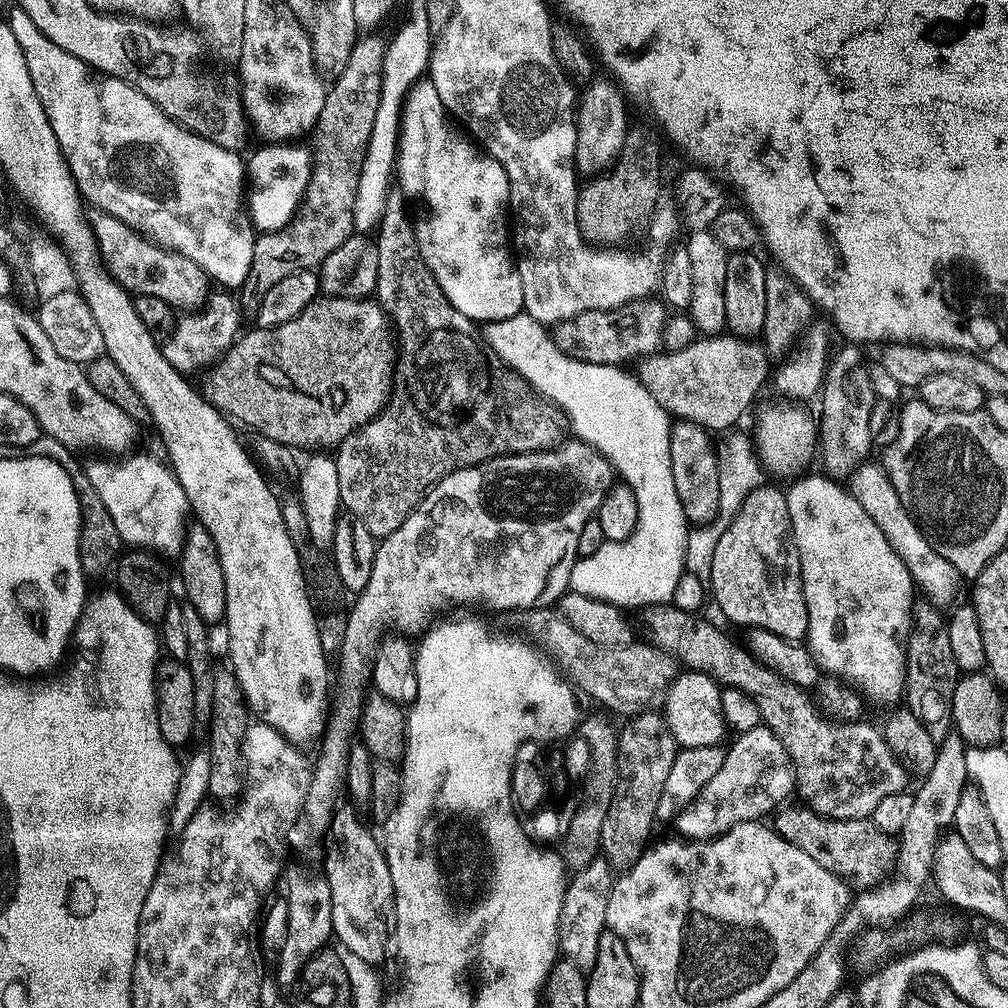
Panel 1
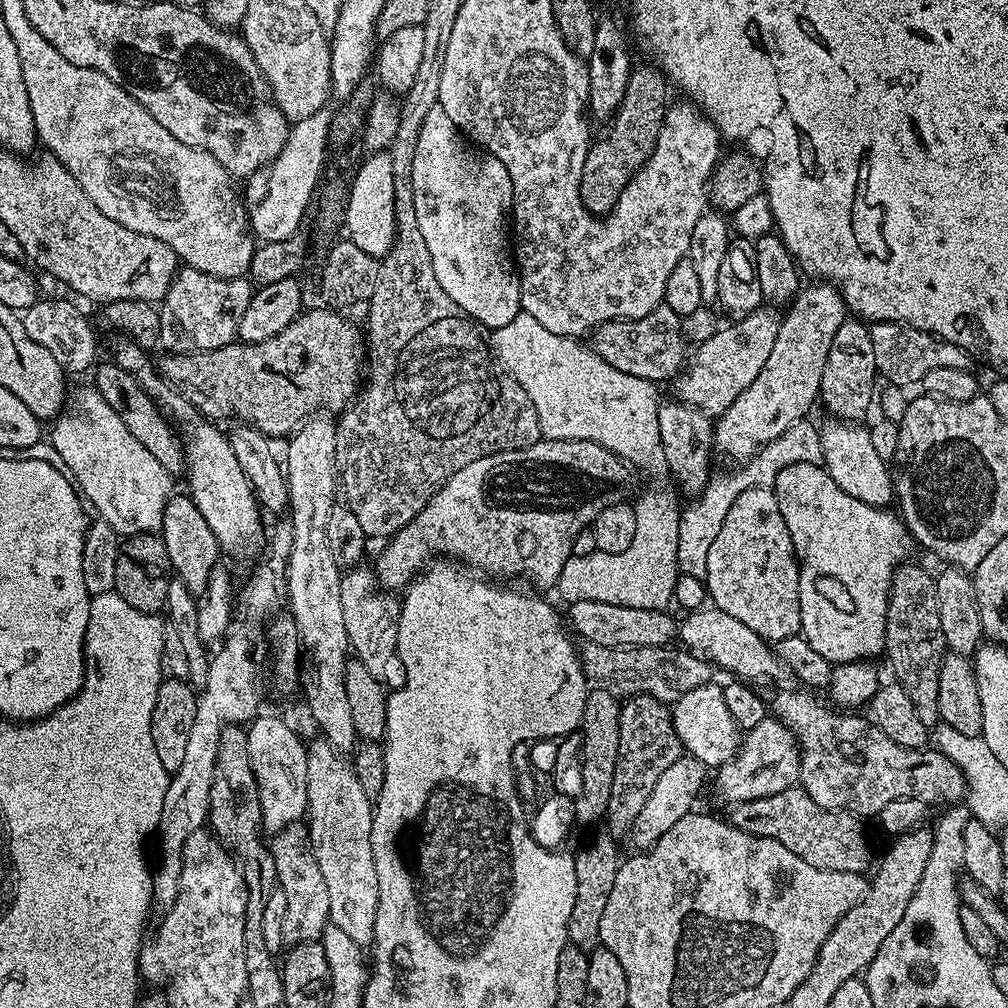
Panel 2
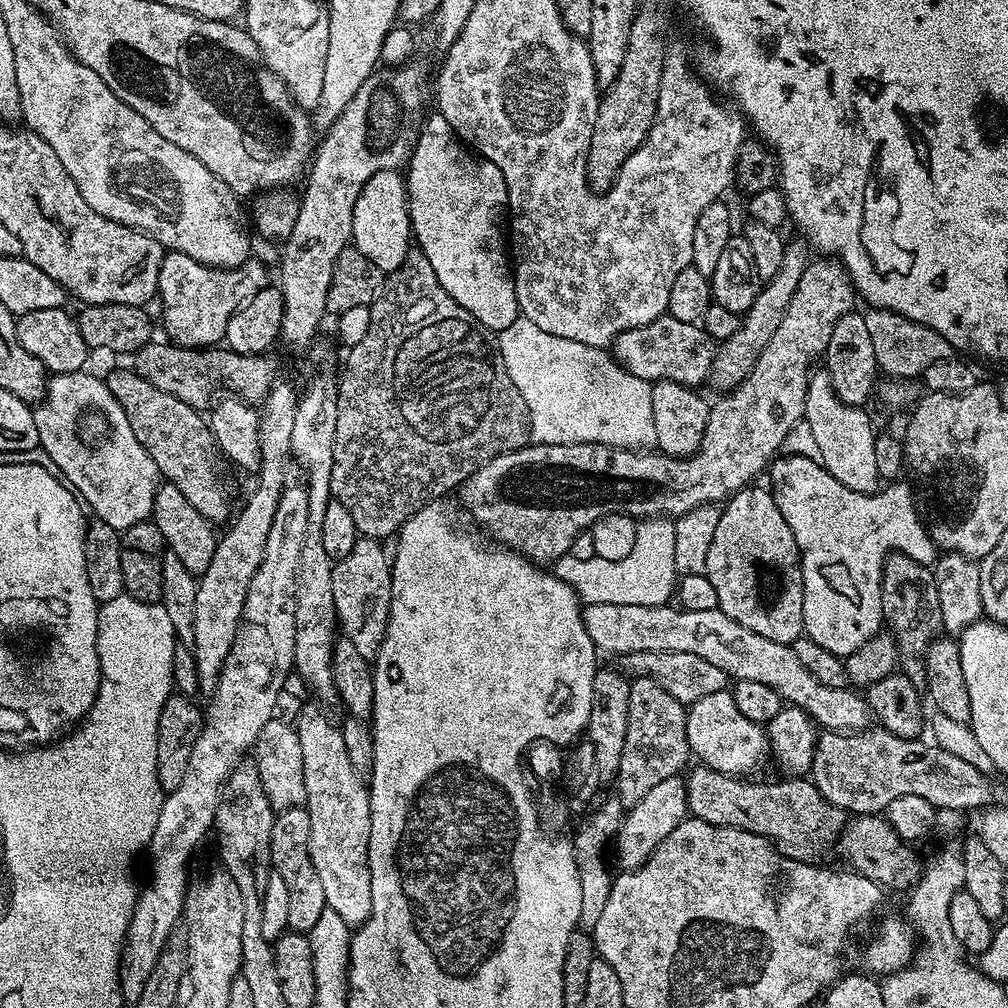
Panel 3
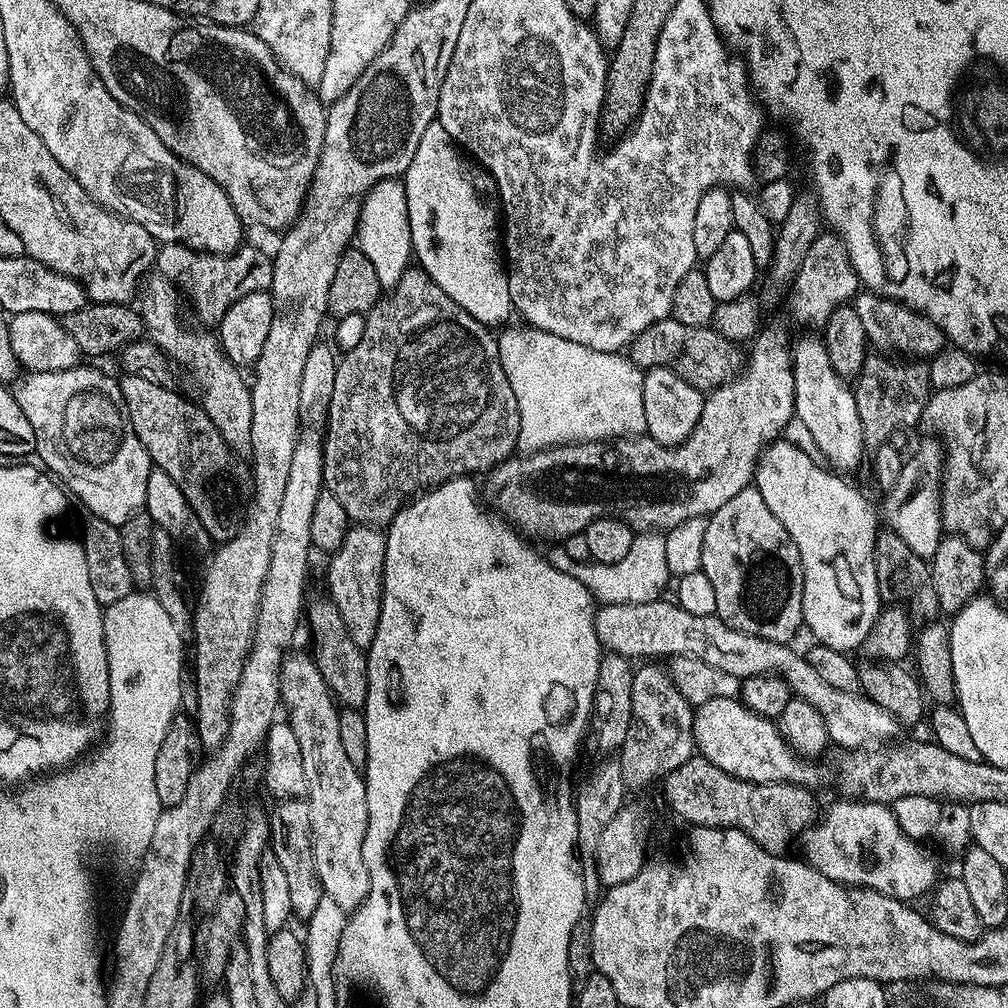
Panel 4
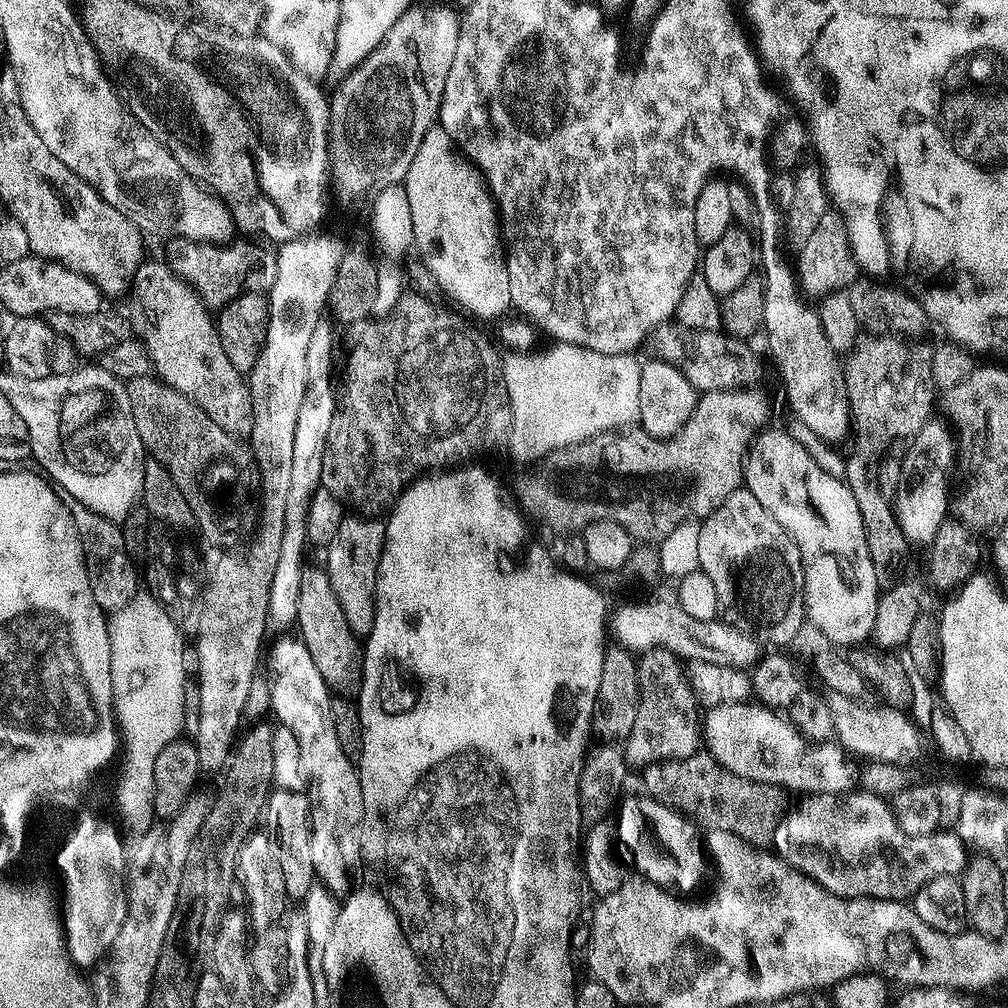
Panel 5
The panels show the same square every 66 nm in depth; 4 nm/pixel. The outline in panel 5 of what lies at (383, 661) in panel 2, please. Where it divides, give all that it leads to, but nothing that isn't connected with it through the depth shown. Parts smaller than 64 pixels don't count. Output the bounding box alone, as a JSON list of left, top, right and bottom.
[326,514,385,638]

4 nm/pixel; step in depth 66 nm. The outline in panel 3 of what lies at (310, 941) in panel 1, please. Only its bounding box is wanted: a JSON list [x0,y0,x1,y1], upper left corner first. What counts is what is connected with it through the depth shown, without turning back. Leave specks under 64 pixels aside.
[270,807,326,934]

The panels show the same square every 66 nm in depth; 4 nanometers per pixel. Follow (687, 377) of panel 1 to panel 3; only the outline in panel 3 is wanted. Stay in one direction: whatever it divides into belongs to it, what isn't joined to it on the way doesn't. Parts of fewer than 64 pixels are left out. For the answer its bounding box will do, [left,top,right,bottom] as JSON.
[710,239,810,390]

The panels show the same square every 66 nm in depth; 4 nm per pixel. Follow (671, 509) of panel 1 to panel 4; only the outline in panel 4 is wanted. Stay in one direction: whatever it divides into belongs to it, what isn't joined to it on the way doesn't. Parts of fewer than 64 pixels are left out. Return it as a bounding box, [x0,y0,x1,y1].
[498,326,670,605]

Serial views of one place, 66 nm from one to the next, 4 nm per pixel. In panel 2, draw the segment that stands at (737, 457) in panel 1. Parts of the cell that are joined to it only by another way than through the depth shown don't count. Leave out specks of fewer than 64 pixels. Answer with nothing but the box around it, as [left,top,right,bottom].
[676,455,775,580]

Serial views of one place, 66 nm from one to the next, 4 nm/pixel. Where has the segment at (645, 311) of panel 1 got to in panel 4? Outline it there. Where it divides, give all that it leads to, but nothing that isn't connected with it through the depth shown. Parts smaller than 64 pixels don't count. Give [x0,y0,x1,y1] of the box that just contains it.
[628,316,732,392]

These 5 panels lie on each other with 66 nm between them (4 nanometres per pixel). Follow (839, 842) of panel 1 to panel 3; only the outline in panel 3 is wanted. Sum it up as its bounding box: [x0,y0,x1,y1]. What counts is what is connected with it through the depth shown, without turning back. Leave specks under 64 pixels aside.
[686,766,846,864]

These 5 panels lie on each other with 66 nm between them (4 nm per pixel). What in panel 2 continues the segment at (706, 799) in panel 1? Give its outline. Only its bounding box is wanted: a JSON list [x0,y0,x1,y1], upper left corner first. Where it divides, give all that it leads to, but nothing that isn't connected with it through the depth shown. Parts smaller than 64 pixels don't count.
[715,718,800,806]

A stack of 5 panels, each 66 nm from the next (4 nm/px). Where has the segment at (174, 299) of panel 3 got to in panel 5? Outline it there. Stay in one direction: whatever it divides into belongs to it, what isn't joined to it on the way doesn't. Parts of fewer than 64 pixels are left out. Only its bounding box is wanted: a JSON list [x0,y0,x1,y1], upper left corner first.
[166,239,276,310]

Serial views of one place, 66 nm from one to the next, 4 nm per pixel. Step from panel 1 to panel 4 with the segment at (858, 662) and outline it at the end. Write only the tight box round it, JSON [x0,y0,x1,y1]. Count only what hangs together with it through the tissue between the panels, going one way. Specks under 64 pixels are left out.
[754,438,943,653]

